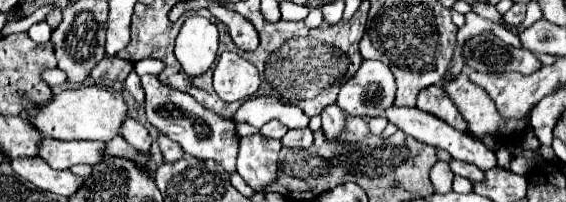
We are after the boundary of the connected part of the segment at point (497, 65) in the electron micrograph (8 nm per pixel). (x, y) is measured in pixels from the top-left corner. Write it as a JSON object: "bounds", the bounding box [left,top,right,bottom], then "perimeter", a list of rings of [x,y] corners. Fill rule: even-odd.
{"bounds":[461,31,541,75],"perimeter":[[[489,31],[481,33],[479,37],[467,39],[463,43],[461,55],[469,69],[481,73],[519,71],[523,75],[529,75],[541,67],[539,59],[531,51],[509,47]]]}

